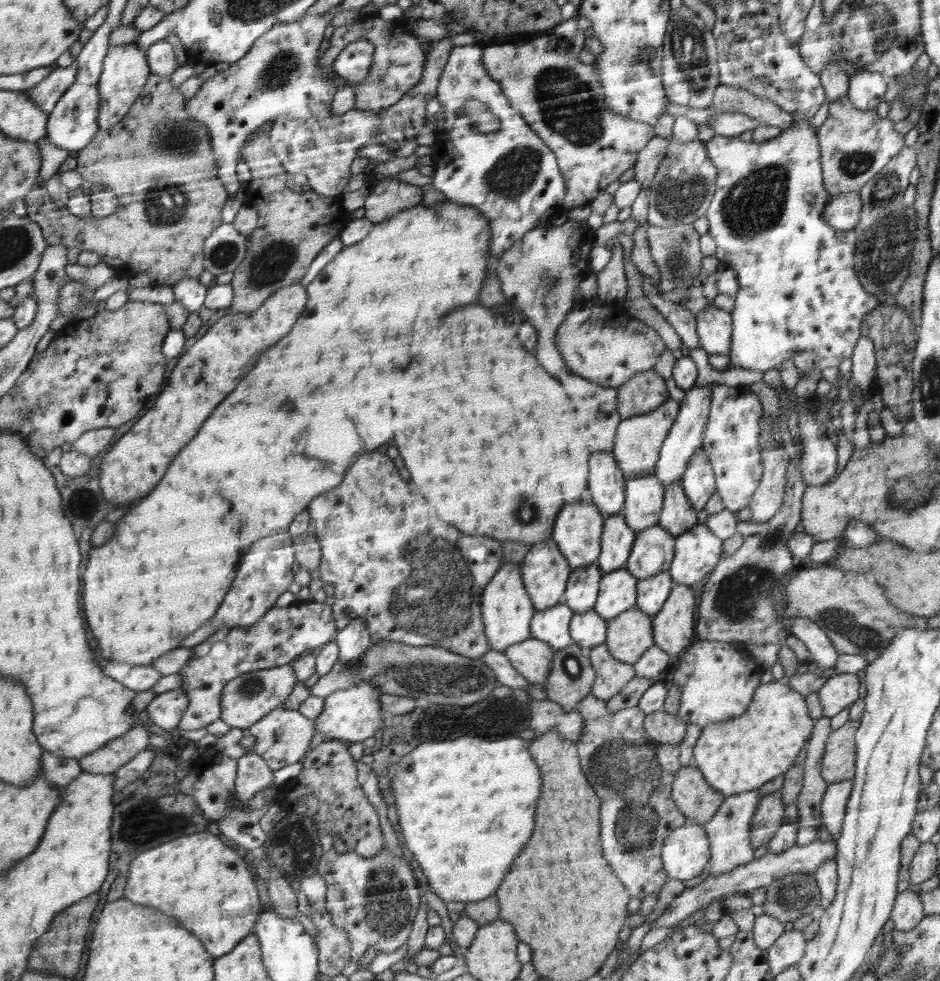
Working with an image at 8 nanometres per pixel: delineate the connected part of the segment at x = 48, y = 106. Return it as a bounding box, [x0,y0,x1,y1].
[25,65,80,113]

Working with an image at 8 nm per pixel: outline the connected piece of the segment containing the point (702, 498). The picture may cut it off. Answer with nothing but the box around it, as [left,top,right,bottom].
[682,450,714,510]

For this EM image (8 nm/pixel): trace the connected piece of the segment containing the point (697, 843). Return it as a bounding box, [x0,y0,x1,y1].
[663,823,710,880]

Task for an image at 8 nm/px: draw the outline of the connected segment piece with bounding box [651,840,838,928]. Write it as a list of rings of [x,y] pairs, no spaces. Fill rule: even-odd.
[[[816,840],[807,846],[795,845],[780,852],[780,854],[772,854],[768,852],[762,858],[752,859],[746,864],[733,868],[730,872],[709,876],[700,884],[685,888],[682,893],[676,896],[672,903],[665,910],[664,914],[660,916],[655,922],[652,922],[652,927],[670,927],[674,926],[680,921],[682,922],[689,915],[698,912],[700,909],[706,909],[710,904],[722,900],[727,894],[748,894],[756,888],[762,888],[772,884],[775,880],[784,878],[788,874],[794,873],[810,873],[814,874],[815,870],[826,860],[834,859],[838,850],[835,840],[831,842],[820,842]]]

